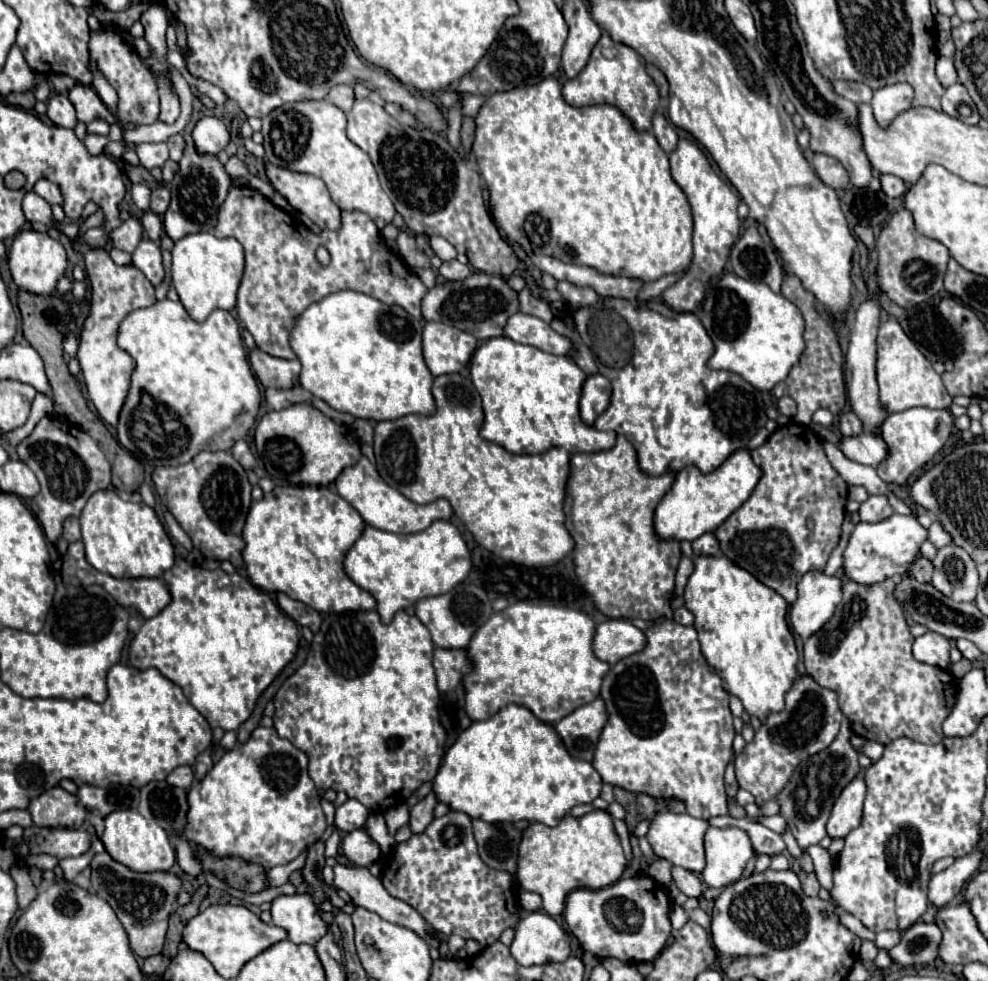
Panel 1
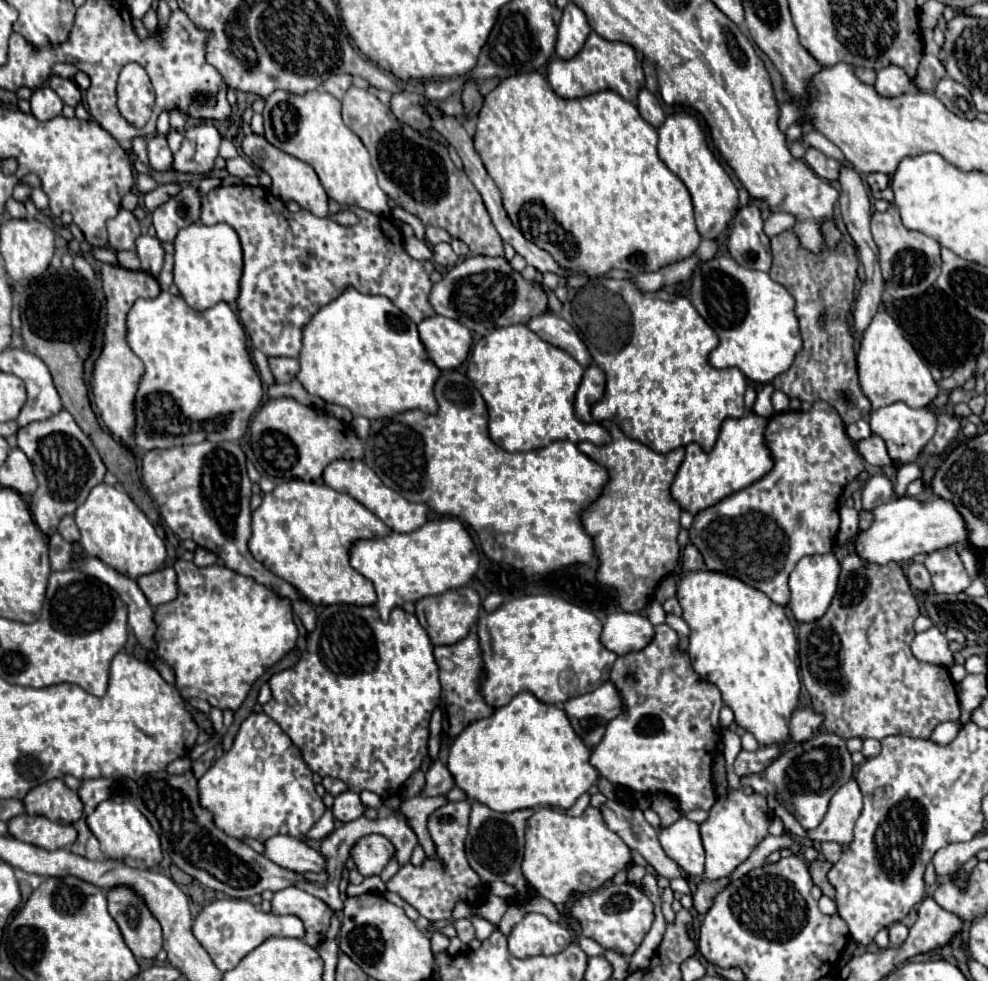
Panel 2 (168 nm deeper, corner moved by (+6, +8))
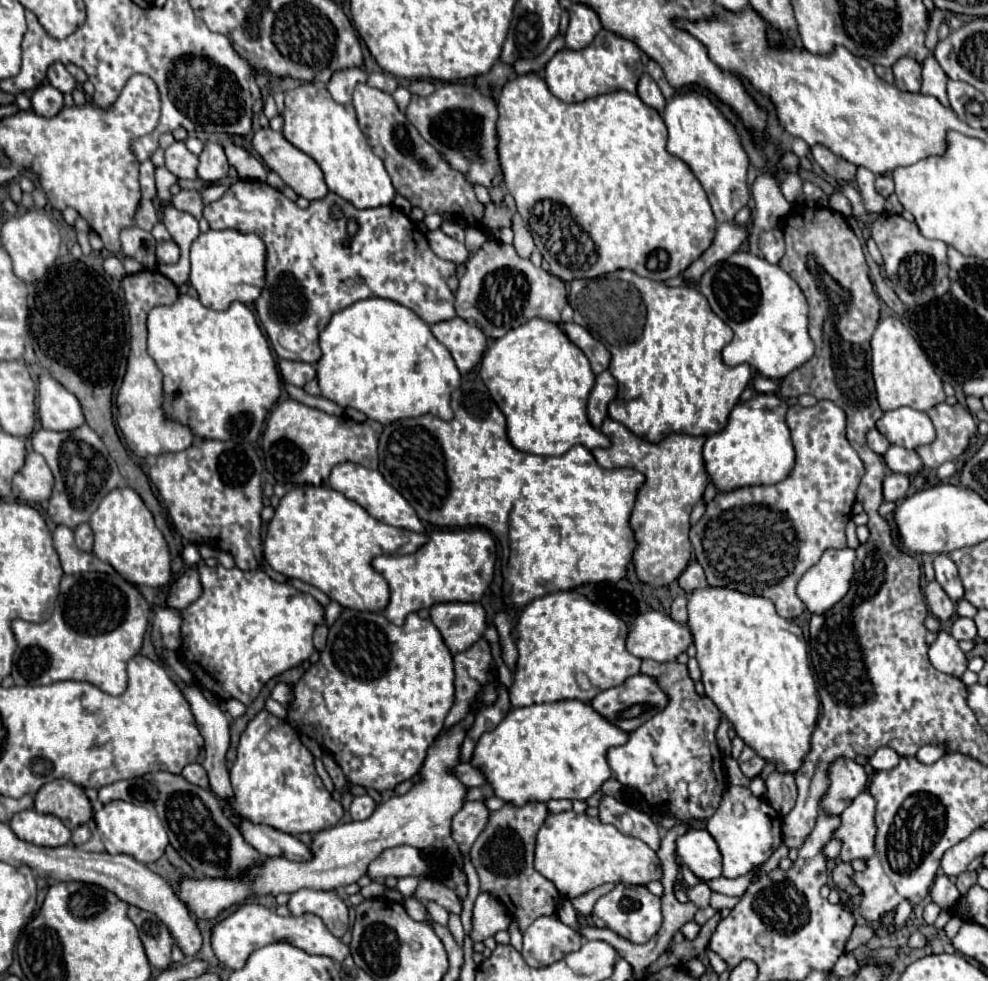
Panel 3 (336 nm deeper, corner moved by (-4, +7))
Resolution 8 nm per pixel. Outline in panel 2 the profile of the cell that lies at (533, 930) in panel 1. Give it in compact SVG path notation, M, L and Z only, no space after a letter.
M526 914L508 936L508 950L516 958L560 954L572 942L572 934L544 914Z

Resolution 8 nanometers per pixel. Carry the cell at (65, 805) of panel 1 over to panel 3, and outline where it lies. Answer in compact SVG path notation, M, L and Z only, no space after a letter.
M54 779L36 793L34 809L62 819L68 829L86 823L92 817L92 805L82 787L68 779Z

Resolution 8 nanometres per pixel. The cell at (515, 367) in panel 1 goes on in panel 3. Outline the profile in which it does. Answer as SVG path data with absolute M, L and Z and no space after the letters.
M534 317L518 329L512 329L504 337L496 339L484 353L480 377L500 411L506 415L508 439L516 449L532 455L564 455L578 443L582 443L586 449L610 447L610 439L594 429L586 417L586 401L594 387L596 375L592 373L582 349L566 337L558 323Z

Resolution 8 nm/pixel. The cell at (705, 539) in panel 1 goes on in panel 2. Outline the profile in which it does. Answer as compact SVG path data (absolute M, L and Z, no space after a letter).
M688 542L682 552L682 564L684 564L684 570L702 570L706 566L700 550L692 542Z

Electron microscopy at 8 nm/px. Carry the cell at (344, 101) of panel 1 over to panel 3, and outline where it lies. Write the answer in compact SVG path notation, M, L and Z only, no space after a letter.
M350 67L350 69L342 69L338 73L334 73L326 85L326 89L330 91L330 95L334 97L336 103L350 103L352 101L352 91L358 83L366 83L368 75L358 69L358 67Z

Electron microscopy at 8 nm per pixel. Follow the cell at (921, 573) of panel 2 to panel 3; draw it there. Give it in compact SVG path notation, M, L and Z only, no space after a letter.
M936 581L926 585L926 601L928 601L930 613L936 619L940 619L940 623L948 623L956 613L956 605L946 597L944 589Z

